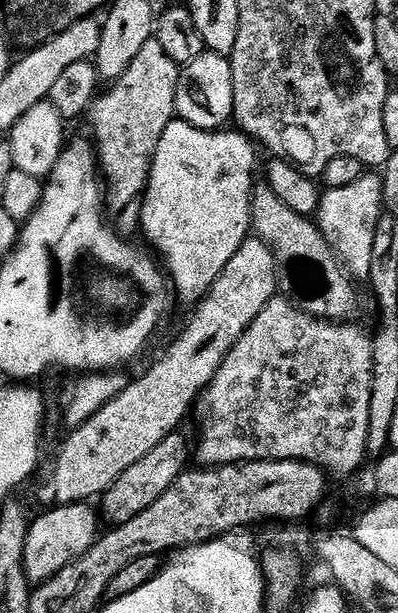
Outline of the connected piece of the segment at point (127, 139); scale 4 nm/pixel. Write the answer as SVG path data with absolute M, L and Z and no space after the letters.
M154 39L143 43L139 55L131 59L131 67L94 100L92 140L103 178L103 197L111 208L125 209L144 194L159 139L163 139L163 131L175 120L180 78L181 69Z

